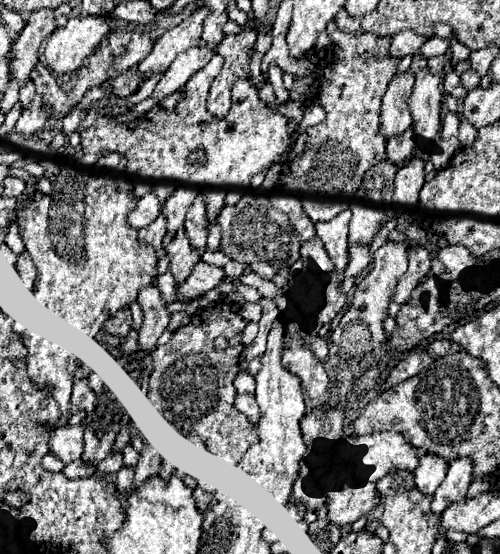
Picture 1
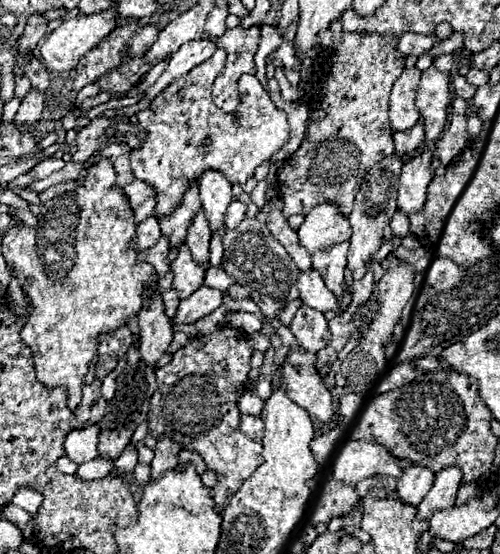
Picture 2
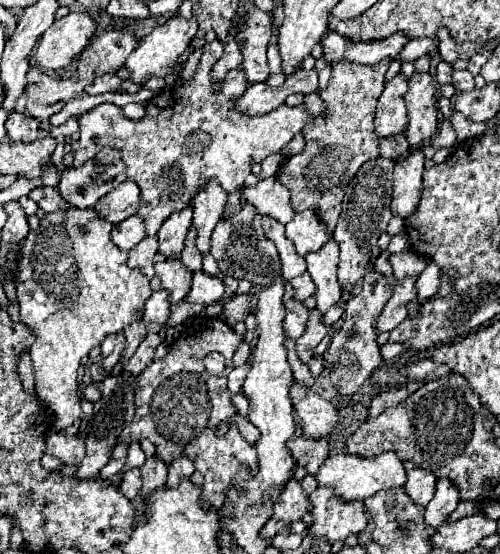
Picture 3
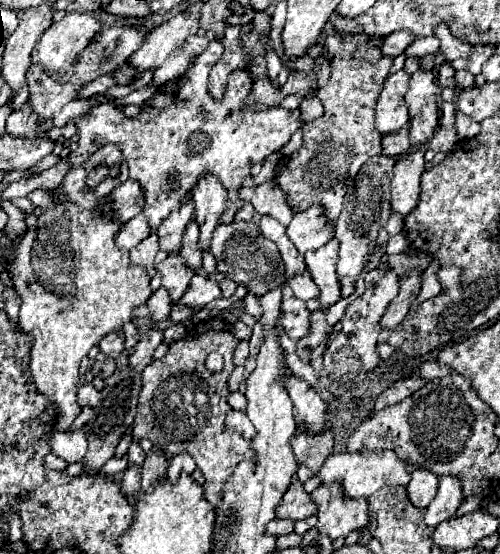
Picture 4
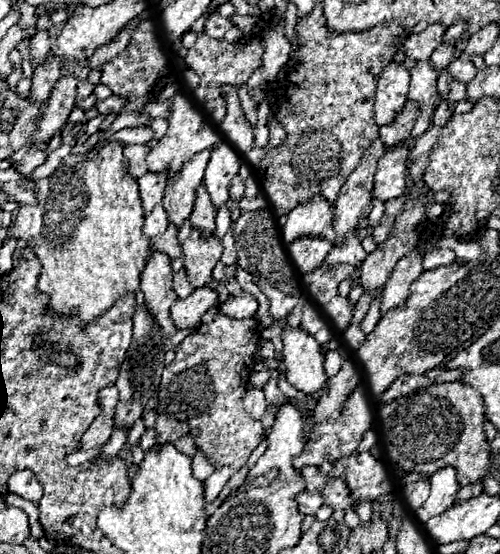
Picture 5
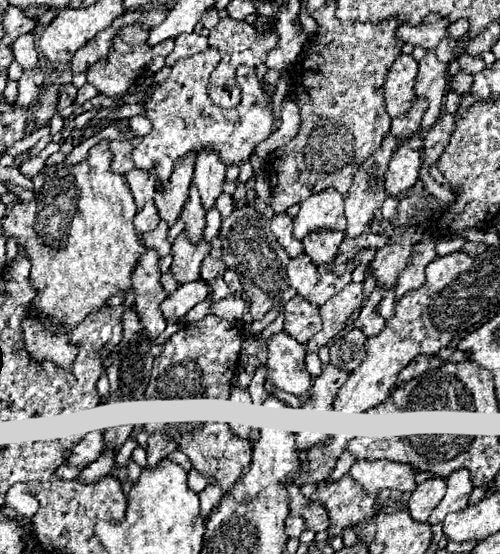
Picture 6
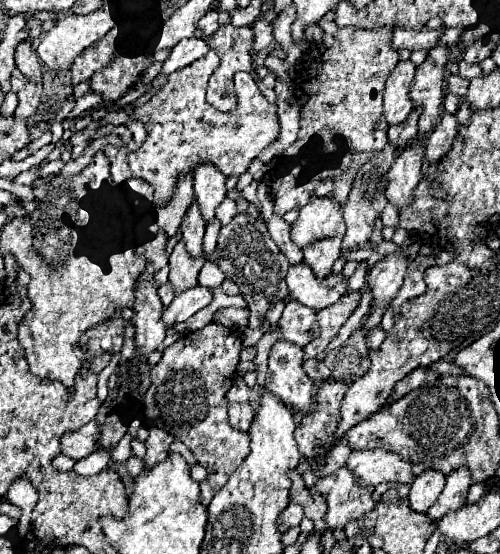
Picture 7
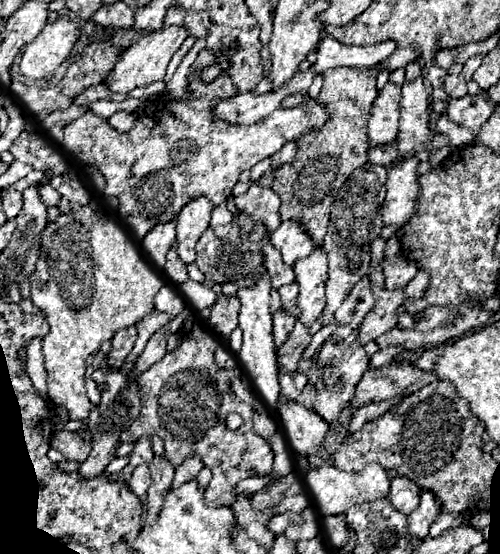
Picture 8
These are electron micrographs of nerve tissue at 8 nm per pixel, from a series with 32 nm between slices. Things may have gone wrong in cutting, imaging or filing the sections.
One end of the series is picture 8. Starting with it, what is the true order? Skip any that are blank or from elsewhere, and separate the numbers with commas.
8, 3, 4, 1, 2, 7, 6, 5

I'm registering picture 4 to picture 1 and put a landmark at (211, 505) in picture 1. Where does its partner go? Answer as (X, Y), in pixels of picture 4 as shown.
(220, 497)

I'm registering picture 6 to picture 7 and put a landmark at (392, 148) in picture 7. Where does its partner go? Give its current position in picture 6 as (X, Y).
(392, 144)

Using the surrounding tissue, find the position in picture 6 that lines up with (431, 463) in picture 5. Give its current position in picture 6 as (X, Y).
(447, 462)

